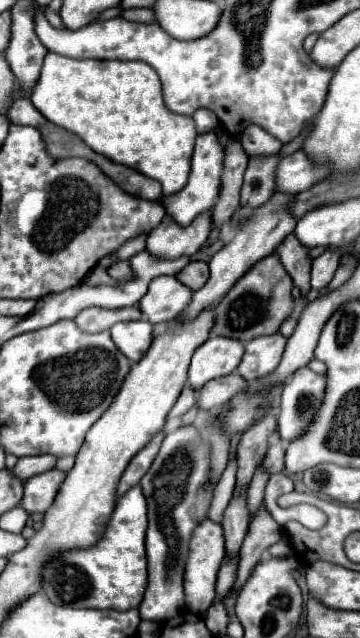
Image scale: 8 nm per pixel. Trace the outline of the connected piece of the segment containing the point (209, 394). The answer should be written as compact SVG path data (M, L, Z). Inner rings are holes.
M239 374L215 378L213 382L207 382L201 390L197 390L197 404L201 410L213 410L229 402L229 398L245 392L247 388L249 382L245 382L245 378L241 378Z

